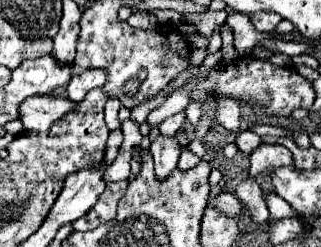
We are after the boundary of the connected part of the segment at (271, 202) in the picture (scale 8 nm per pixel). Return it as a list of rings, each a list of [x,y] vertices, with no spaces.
[[[271,192],[271,194],[267,194],[267,206],[269,206],[269,212],[271,212],[271,218],[275,218],[275,220],[281,220],[281,218],[285,218],[285,216],[293,216],[293,210],[289,210],[289,206],[285,206],[285,202],[283,202],[283,198],[279,198],[275,192]]]

